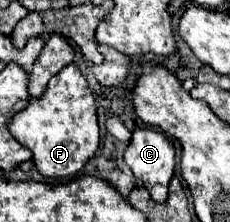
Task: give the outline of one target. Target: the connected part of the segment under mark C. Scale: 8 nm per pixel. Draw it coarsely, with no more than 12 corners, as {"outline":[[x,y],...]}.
{"outline":[[135,130],[125,162],[153,200],[167,200],[175,146]]}

